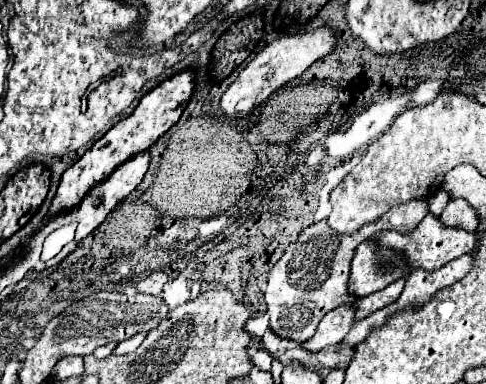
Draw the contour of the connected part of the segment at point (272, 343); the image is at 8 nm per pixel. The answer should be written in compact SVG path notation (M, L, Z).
M267 328L263 335L262 342L264 348L269 351L270 354L276 354L279 351L279 343L281 338L278 337L270 328Z

